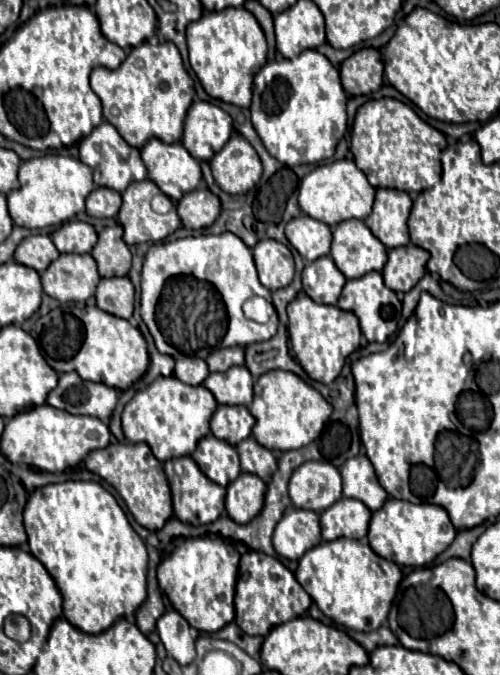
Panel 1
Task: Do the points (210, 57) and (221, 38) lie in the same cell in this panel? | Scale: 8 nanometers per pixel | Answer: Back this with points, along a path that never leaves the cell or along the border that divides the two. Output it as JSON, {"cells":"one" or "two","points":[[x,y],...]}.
{"cells":"one","points":[[222,48]]}

